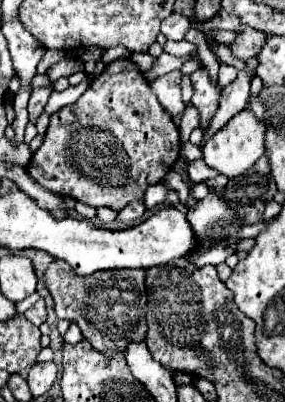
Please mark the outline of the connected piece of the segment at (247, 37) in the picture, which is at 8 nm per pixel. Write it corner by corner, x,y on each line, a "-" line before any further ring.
242,29
242,33
236,33
234,43
228,45
228,47
230,47
230,51
236,59
246,61
254,53
258,53
262,49
262,45
264,45
264,35
262,33
258,33
256,29

